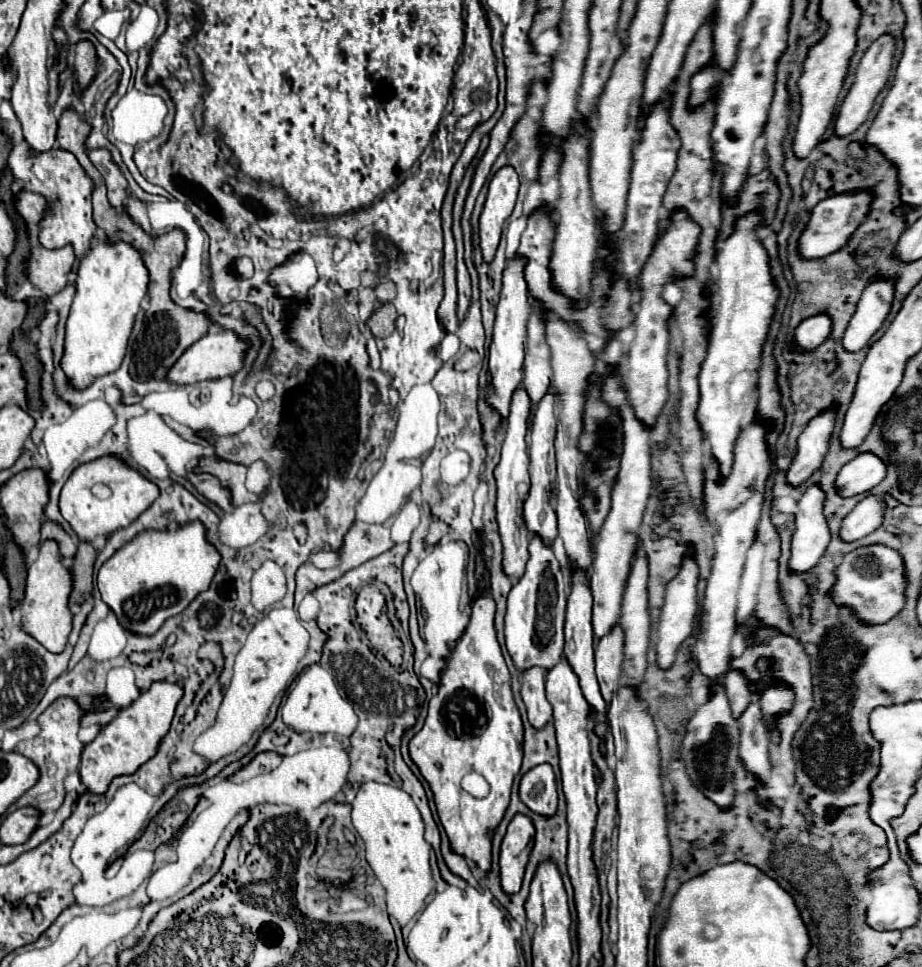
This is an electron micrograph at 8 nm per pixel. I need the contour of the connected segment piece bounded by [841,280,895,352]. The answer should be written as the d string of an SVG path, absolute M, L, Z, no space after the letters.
M891 280L869 282L841 340L847 352L859 352L869 344L871 336L881 328L887 318L893 302L893 292L895 288Z

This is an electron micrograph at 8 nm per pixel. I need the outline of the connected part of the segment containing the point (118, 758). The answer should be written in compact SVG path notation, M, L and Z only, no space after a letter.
M155 682L149 690L141 692L141 696L129 704L129 708L119 710L119 714L99 730L97 738L83 748L79 776L81 782L93 794L105 794L109 782L119 774L133 774L141 764L145 764L151 756L155 756L161 738L167 734L171 726L171 718L175 714L175 706L183 696L183 688L179 684Z

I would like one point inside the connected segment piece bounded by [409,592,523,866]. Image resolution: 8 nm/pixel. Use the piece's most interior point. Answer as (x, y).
(472, 723)

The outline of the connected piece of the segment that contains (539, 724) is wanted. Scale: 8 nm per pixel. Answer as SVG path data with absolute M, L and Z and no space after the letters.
M529 668L521 674L521 696L527 706L529 722L533 728L541 730L547 722L553 720L553 708L545 696L545 670Z

